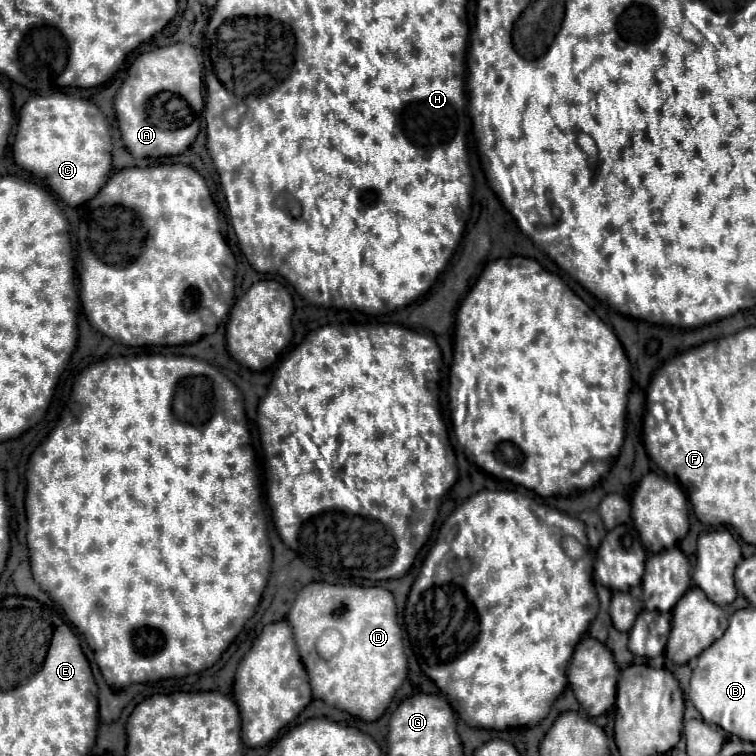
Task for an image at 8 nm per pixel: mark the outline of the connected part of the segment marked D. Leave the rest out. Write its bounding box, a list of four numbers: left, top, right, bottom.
[287,581,409,721]

